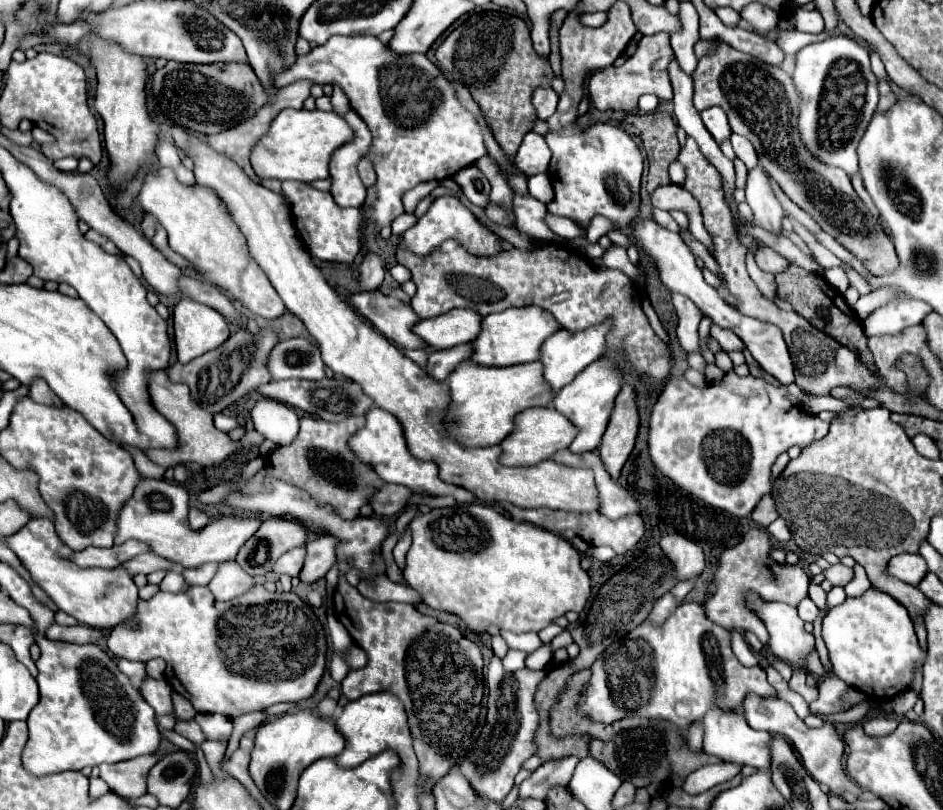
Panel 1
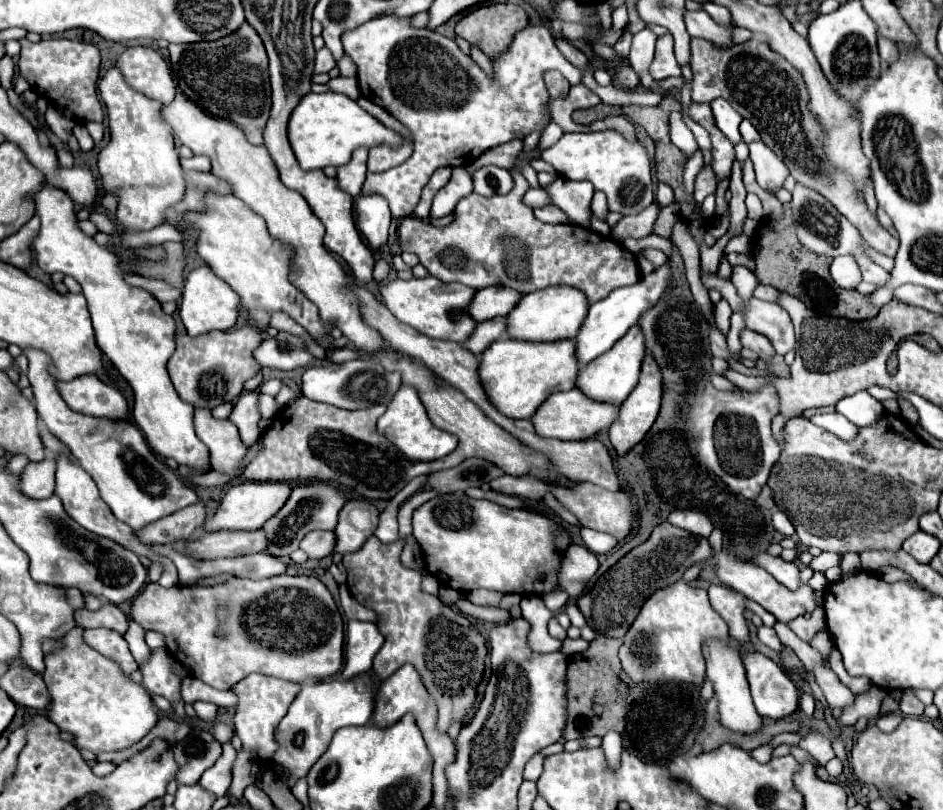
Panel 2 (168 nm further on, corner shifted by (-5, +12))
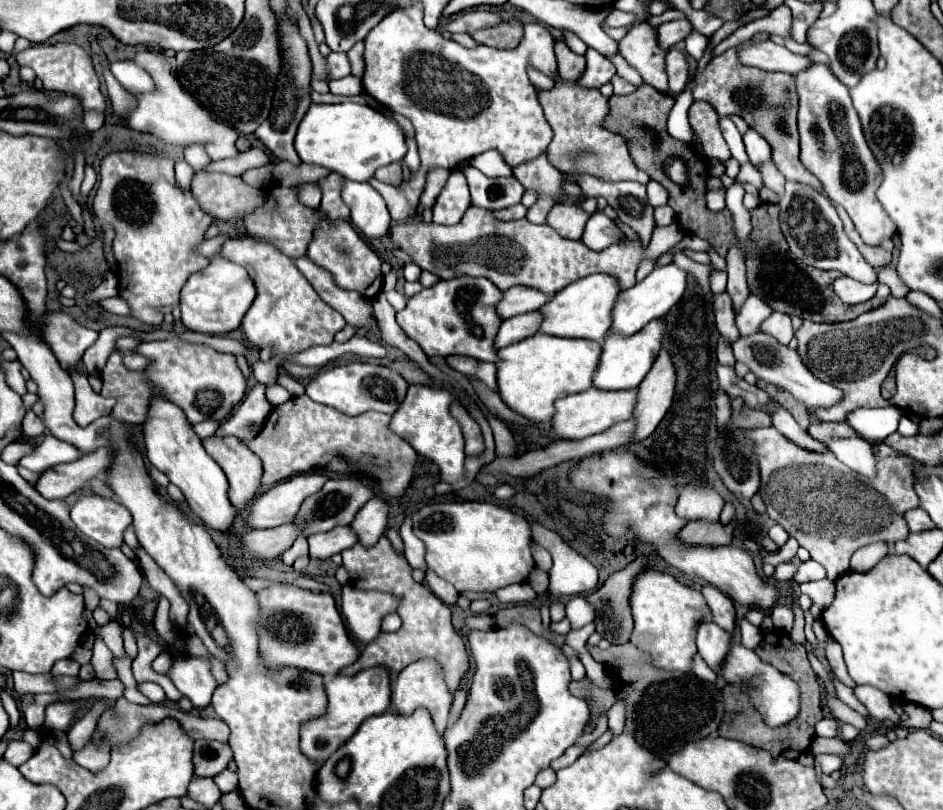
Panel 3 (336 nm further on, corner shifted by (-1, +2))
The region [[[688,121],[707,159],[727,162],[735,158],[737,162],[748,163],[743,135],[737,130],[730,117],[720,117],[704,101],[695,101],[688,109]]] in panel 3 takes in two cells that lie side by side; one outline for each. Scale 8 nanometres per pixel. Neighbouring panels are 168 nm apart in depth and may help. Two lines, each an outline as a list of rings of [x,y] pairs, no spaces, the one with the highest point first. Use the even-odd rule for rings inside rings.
[[[695,101],[688,109],[688,121],[707,159],[718,159],[723,162],[730,160],[731,153],[727,148],[719,128],[720,116],[711,104]]]
[[[720,117],[719,128],[727,148],[730,150],[731,158],[735,158],[740,163],[748,163],[749,158],[745,152],[743,135],[737,130],[732,119],[730,117]]]

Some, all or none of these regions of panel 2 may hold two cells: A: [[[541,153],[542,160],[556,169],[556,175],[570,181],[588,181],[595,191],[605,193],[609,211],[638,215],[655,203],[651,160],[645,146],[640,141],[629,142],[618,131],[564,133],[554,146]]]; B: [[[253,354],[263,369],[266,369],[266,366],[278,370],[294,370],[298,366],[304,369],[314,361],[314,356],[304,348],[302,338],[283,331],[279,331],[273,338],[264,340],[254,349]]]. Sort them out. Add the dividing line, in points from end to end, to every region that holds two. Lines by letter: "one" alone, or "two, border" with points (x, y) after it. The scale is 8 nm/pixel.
A: one
B: one

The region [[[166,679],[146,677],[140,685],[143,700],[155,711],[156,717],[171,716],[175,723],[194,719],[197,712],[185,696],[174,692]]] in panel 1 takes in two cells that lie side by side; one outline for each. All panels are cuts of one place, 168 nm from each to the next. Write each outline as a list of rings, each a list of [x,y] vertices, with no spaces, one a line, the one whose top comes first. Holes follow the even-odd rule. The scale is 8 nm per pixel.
[[[146,677],[142,680],[139,691],[143,700],[147,701],[155,711],[156,717],[171,716],[176,723],[179,722],[179,718],[172,708],[171,694],[174,691],[171,687],[166,679],[156,680]]]
[[[173,692],[171,696],[172,708],[174,709],[174,713],[177,714],[179,721],[189,721],[195,718],[197,712],[188,698],[176,692]]]

